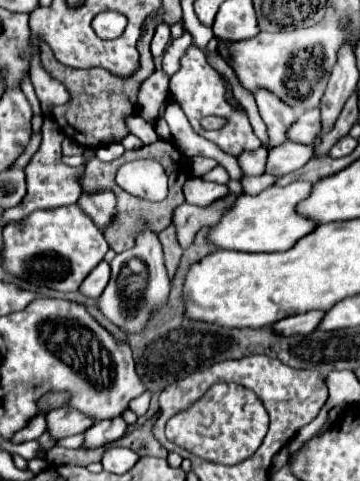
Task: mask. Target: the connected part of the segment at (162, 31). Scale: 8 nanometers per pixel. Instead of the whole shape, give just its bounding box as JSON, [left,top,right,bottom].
[152,23,170,57]

